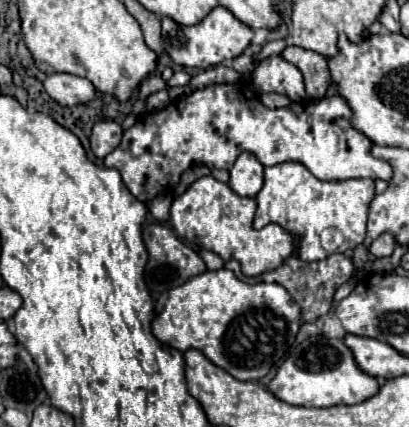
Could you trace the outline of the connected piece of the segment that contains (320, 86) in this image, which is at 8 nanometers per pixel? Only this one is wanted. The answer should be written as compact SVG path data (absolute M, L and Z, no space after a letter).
M286 47L282 51L282 57L302 71L308 99L320 101L326 89L330 87L330 73L326 69L326 59L320 53L314 53L310 49L304 51L302 47Z

